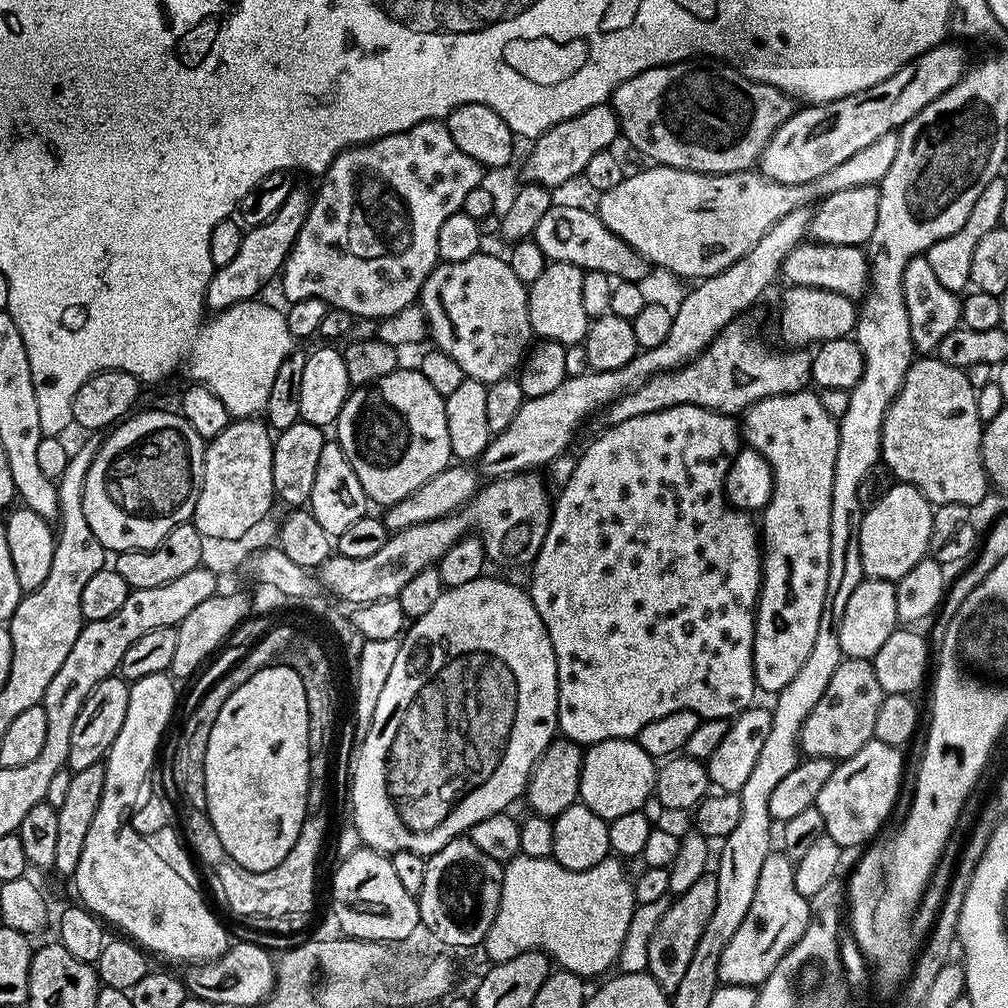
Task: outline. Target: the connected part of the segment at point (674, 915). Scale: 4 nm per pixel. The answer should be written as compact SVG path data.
M705 874L690 886L690 890L679 893L671 901L666 914L658 922L649 944L648 975L662 986L666 993L678 990L686 970L690 967L690 958L694 958L694 950L698 946L698 938L702 938L702 930L706 930L706 922L710 922L710 914L714 914L714 902L718 902L718 882L715 875Z

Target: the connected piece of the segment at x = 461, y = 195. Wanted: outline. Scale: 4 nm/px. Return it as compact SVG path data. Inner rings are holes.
M423 120L398 134L383 136L372 140L369 144L353 144L351 148L345 148L337 154L322 174L321 180L324 181L321 182L320 189L311 197L306 222L302 222L302 230L298 234L296 245L290 250L284 267L280 270L278 285L280 284L281 290L284 291L285 301L293 304L306 298L318 298L325 300L331 307L346 310L353 318L360 318L360 316L383 318L417 303L426 278L438 263L438 230L442 230L442 222L446 222L450 214L463 209L466 194L470 194L470 190L481 187L485 183L484 174L486 174L486 168L454 144L447 123L440 120Z

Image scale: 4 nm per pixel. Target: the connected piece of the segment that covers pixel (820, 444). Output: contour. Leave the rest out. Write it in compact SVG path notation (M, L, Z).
M805 390L762 398L744 409L742 436L747 447L756 449L768 459L774 478L772 497L762 509L762 575L760 599L756 605L754 674L756 687L761 693L775 694L790 683L806 662L814 647L818 618L822 618L822 606L826 602L826 582L830 578L830 510L840 425L837 417L826 414L826 406L822 406L819 395Z

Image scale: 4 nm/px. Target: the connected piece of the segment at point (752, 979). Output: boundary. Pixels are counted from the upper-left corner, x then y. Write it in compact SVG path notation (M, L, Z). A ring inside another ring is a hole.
M773 850L766 858L758 877L758 887L754 890L754 902L750 902L750 911L738 926L734 938L722 950L722 958L718 961L718 978L720 984L733 984L756 988L770 978L774 966L782 962L782 958L802 938L808 929L809 920L814 912L808 909L810 900L798 894L795 886L796 864L783 851Z

